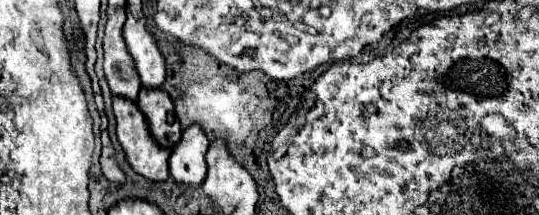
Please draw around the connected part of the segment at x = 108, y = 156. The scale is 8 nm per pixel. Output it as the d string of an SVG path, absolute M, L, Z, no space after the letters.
M104 104L100 108L100 114L102 114L102 158L100 158L100 164L102 164L102 172L104 176L110 180L110 182L116 182L116 184L122 184L126 178L124 178L124 172L120 170L118 162L116 162L116 156L114 156L114 148L112 148L112 142L108 138L108 118L104 114Z

